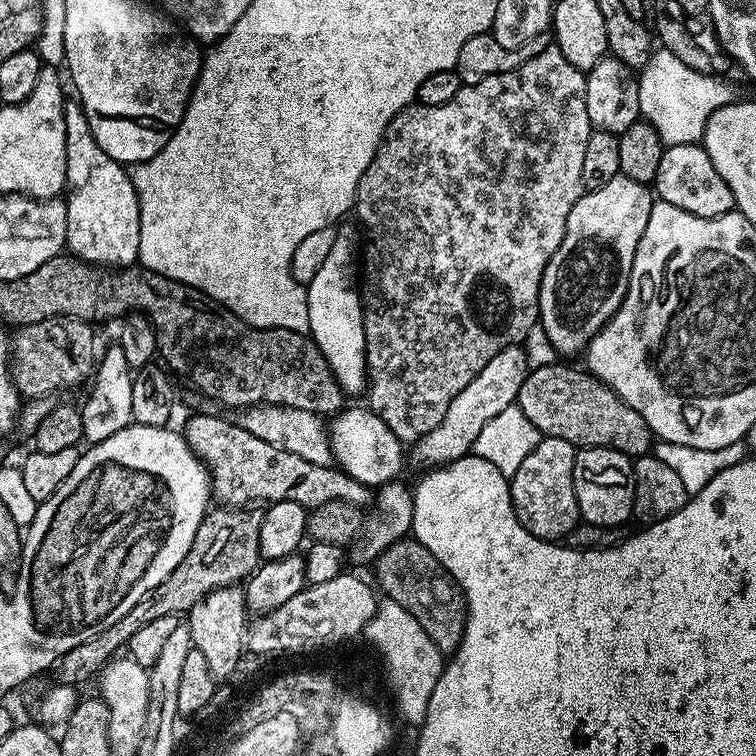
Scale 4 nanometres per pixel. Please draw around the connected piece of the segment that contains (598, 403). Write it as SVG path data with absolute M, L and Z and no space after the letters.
M560 363L564 364L544 364L541 368L533 367L516 395L516 403L519 404L522 414L526 414L526 418L530 418L530 422L538 426L540 433L554 438L566 438L566 442L576 445L577 449L613 448L629 458L649 455L654 437L646 424L646 418L642 418L638 410L634 410L614 389L606 386L591 372L587 370L579 372L578 369L568 365L571 363Z

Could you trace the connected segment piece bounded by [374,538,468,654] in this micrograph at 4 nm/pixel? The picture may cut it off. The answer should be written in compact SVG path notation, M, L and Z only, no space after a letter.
M405 538L394 542L374 562L376 568L375 583L380 583L379 591L398 606L402 606L414 618L418 618L418 626L430 634L434 646L445 654L458 650L464 637L464 623L468 620L468 601L464 599L464 591L456 585L455 578L447 572L415 538Z

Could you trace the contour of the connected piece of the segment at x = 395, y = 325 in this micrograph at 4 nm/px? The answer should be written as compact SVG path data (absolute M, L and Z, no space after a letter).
M555 46L542 50L534 58L530 58L522 66L518 66L514 70L490 74L473 84L464 84L458 90L458 94L454 94L454 98L450 98L450 102L446 102L442 106L426 106L419 102L413 102L407 108L402 109L386 126L378 150L374 154L370 166L366 166L366 174L362 174L362 178L358 182L354 215L356 214L357 218L355 217L355 219L362 229L362 291L360 303L364 305L366 366L368 367L368 386L366 389L368 400L366 400L366 404L374 414L378 414L378 418L382 418L382 422L386 422L386 426L390 426L390 430L394 430L394 434L399 438L401 444L405 446L415 445L416 441L422 439L426 434L430 434L430 430L434 430L442 422L442 418L446 418L446 410L450 410L450 402L454 402L454 398L458 398L458 394L462 390L466 390L466 386L470 386L470 382L474 378L478 378L478 374L482 374L482 366L486 366L486 362L490 362L490 358L494 358L494 354L506 350L512 344L524 342L524 339L531 334L532 327L534 329L537 327L540 318L542 274L546 270L550 258L554 258L558 246L562 246L562 238L566 234L566 218L570 218L570 210L574 210L574 202L578 202L578 198L584 195L586 191L582 186L582 158L586 155L586 142L590 142L590 134L593 130L590 114L586 114L585 73L574 66L570 66L570 62L566 62L564 55Z

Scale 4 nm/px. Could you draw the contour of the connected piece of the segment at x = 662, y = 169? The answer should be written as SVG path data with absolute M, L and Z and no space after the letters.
M700 144L665 147L662 162L658 162L654 192L659 199L670 202L670 206L678 206L702 218L721 216L734 208L730 186L726 186L722 174L714 170L714 162L710 162Z

